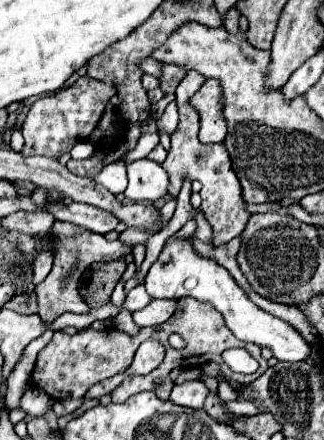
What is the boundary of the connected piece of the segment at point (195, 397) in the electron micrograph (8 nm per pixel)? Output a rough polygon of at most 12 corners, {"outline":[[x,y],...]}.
{"outline":[[201,381],[173,387],[171,401],[201,409],[209,389]]}

